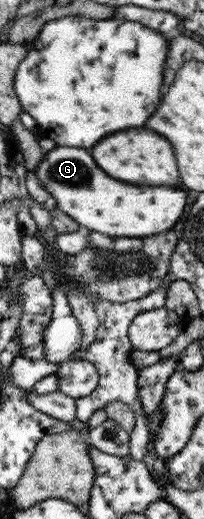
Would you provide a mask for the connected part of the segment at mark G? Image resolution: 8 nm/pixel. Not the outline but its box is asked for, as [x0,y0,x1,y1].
[34,146,188,239]

